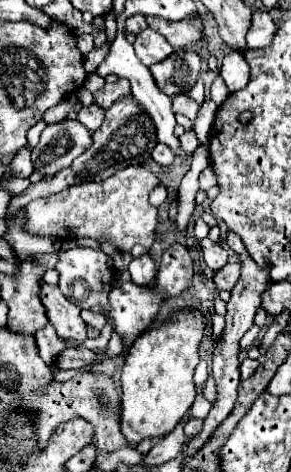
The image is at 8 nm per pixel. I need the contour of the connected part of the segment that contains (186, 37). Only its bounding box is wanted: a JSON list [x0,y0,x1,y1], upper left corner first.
[146,17,204,49]

